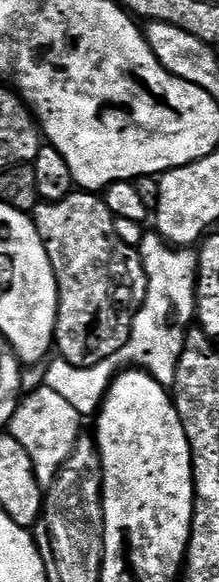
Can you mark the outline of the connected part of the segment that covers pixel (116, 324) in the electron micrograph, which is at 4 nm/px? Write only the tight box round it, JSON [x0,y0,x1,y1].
[33,192,147,366]

